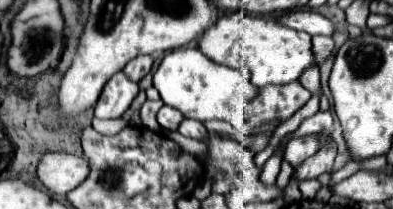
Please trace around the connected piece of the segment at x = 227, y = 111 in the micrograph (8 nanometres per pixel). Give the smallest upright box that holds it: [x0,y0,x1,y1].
[153,47,259,128]

